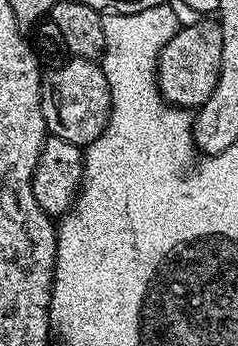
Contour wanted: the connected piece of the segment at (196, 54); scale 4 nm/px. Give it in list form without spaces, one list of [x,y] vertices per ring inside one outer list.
[[[199,17],[196,23],[180,26],[179,31],[168,41],[159,54],[159,94],[175,107],[198,109],[205,101],[209,101],[213,89],[217,89],[217,77],[221,73],[221,29],[218,22],[211,17]]]

